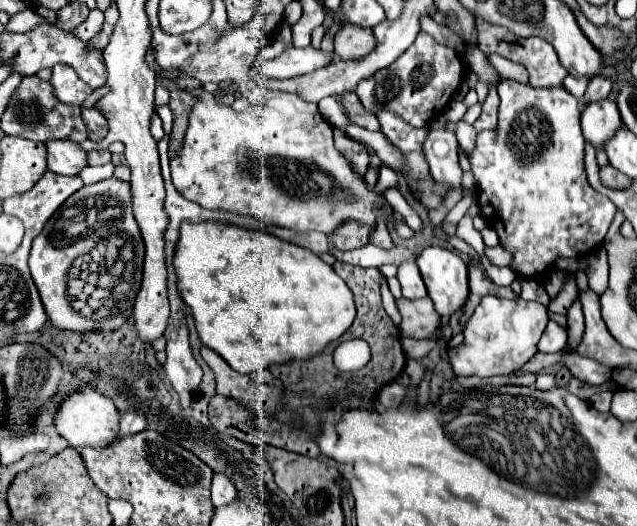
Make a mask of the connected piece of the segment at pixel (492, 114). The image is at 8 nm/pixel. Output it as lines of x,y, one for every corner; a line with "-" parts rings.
492,85
490,93
488,93
488,97
484,101
482,113
476,119
476,123
474,123
474,129
478,133
486,131
486,129
496,129
496,113
498,113
498,93
496,93
496,87

